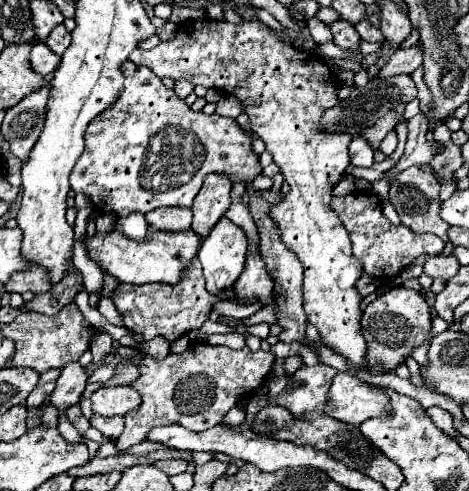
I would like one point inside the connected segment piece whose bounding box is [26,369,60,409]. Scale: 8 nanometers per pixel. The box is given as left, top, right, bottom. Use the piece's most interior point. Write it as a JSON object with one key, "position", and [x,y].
{"position":[43,390]}

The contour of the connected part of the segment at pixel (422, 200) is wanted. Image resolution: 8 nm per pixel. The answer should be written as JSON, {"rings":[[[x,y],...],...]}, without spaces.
{"rings":[[[408,167],[396,177],[396,183],[390,187],[390,203],[396,207],[402,223],[412,229],[414,233],[434,233],[438,235],[444,243],[448,243],[448,229],[450,225],[442,221],[440,209],[442,209],[442,199],[440,199],[440,183],[434,175],[424,173],[420,167]]]}

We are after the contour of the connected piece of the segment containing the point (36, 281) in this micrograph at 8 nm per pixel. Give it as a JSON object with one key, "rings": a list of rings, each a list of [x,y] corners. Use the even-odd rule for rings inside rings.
{"rings":[[[40,265],[20,271],[20,273],[14,273],[12,279],[6,283],[8,293],[12,293],[12,291],[16,291],[16,293],[26,293],[26,291],[46,293],[52,287],[54,285],[52,285],[52,281],[48,281],[48,273],[44,273],[44,269],[40,269]]]}

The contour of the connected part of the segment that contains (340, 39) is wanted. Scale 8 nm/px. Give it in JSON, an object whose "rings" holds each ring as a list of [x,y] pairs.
{"rings":[[[334,21],[334,23],[330,23],[330,31],[332,31],[334,43],[336,43],[338,47],[358,49],[360,35],[358,35],[358,31],[354,29],[354,25],[350,25],[350,23],[346,23],[346,21]]]}

